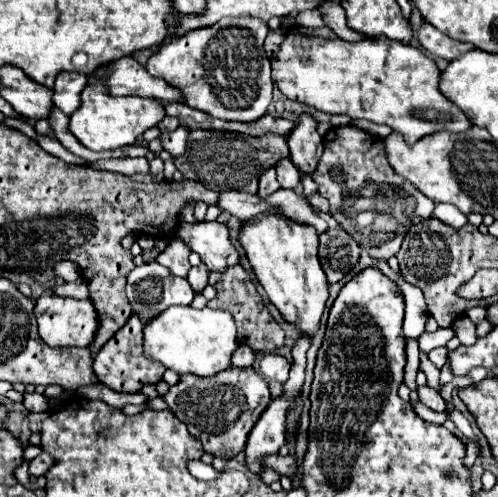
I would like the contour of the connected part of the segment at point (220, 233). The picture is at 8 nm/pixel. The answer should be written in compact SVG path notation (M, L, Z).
M182 222L177 229L177 236L202 258L210 272L224 272L228 266L234 266L240 260L238 250L230 242L230 230L224 223Z

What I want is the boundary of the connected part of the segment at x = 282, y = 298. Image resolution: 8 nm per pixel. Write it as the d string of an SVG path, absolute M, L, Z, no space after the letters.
M266 214L256 222L244 222L240 242L252 264L258 282L264 286L270 302L288 324L294 324L302 336L312 338L318 332L324 314L328 280L318 260L318 234L312 226L292 222L280 214Z

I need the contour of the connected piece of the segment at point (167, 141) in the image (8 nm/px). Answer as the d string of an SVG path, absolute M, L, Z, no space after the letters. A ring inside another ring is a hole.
M179 126L171 133L163 133L161 135L163 149L168 151L173 157L184 154L188 133L189 130L185 126Z

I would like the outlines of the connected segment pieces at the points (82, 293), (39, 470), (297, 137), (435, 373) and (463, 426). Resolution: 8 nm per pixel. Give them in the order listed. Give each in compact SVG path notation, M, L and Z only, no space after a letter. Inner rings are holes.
M80 278L78 282L68 282L68 284L56 286L54 292L60 296L70 296L70 298L88 298L88 284L86 284L86 280Z
M42 452L42 454L38 454L32 462L30 462L30 474L32 476L44 476L52 466L54 466L54 458L48 454L48 452ZM42 454L46 454L46 456L42 456Z
M302 114L296 128L288 136L290 160L300 174L312 174L322 156L322 138L316 132L316 120Z
M426 352L420 354L420 370L428 376L428 386L434 388L434 390L440 390L440 384L438 384L438 378L440 378L440 370L428 360Z
M450 406L448 412L450 412L450 420L456 424L456 428L458 428L458 430L460 430L469 441L478 443L478 438L476 438L476 434L472 432L470 422L468 422L468 420L466 420L466 418L464 418L464 416L454 408L454 406Z

